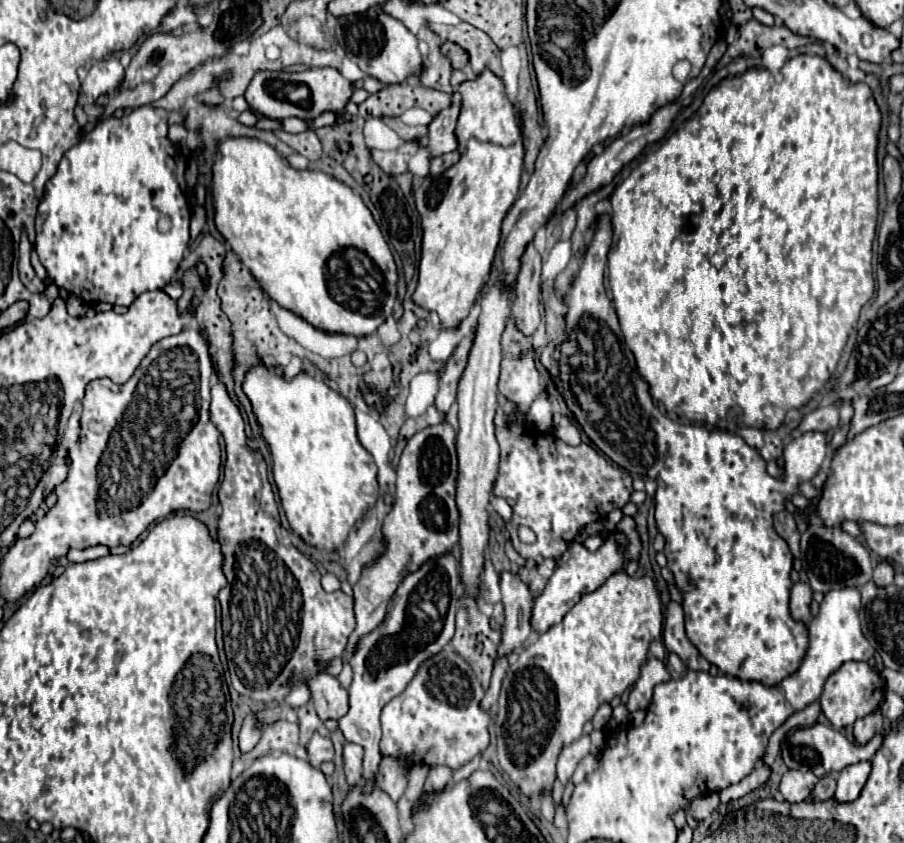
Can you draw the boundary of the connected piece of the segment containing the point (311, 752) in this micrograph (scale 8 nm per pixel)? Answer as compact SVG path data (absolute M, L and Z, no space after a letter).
M315 733L307 745L307 759L309 759L309 765L317 767L317 769L325 761L333 761L333 743L329 741L329 737Z

